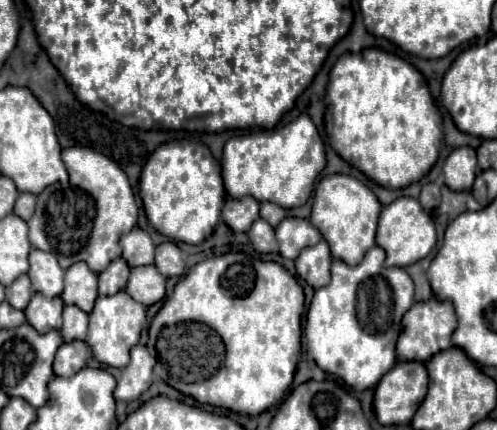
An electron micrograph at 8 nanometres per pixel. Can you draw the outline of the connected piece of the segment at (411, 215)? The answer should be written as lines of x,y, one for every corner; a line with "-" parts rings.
399,197
391,205
385,205
379,217
379,227
377,227
377,245
385,249
387,259
385,265
393,267
407,267
431,253
431,249
437,245
437,231
431,215
419,205
417,199
413,197

